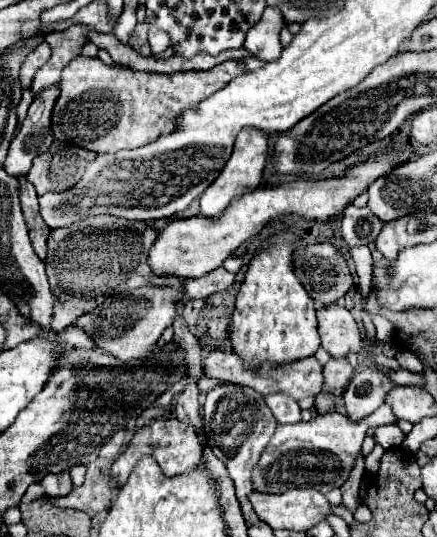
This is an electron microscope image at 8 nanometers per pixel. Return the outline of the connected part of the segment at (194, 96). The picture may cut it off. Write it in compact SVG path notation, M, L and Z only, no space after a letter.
M78 56L60 78L60 96L52 110L52 134L56 140L82 146L96 154L138 148L172 130L172 118L184 108L192 108L210 94L222 90L234 76L244 72L236 60L222 62L204 72L150 74L122 66L106 66L100 58Z

